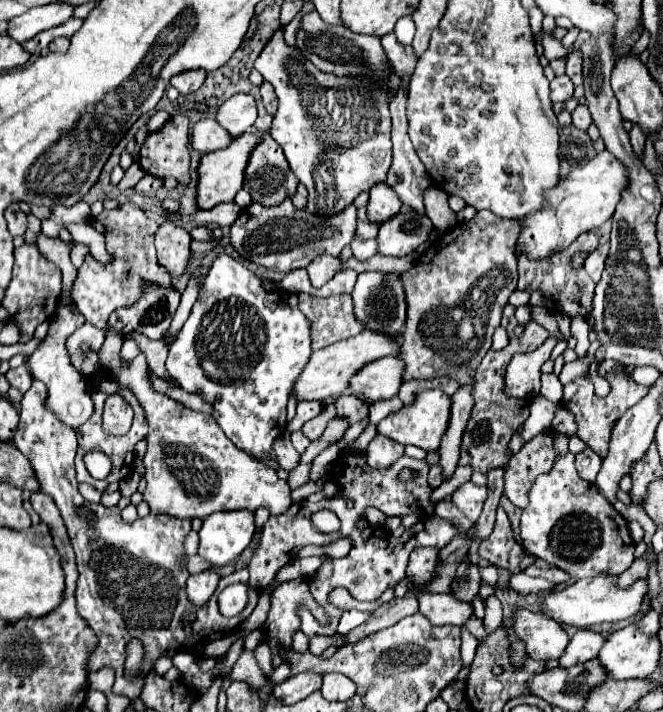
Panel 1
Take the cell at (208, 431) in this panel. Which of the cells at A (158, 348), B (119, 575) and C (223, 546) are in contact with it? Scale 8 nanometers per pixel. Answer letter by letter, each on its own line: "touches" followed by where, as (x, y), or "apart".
A: touches (146, 360)
B: touches (171, 515)
C: touches (228, 510)

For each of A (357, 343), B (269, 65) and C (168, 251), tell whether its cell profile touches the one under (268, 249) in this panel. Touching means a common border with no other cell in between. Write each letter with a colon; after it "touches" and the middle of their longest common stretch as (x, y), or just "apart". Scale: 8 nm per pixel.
A: apart
B: touches (342, 210)
C: apart

